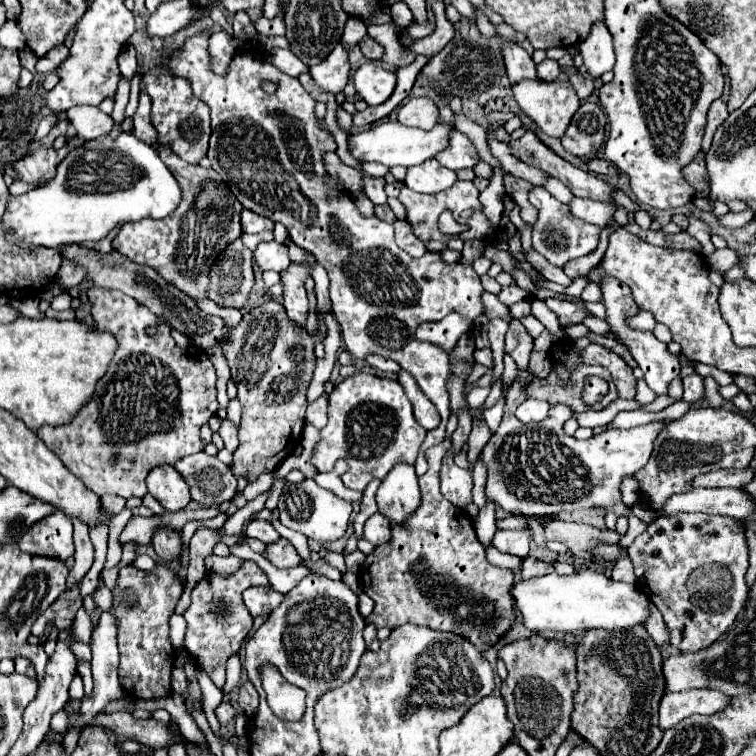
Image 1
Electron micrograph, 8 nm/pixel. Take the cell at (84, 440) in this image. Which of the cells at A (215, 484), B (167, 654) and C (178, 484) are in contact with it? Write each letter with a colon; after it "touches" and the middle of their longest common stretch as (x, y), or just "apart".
A: touches (186, 455)
B: apart
C: touches (151, 470)

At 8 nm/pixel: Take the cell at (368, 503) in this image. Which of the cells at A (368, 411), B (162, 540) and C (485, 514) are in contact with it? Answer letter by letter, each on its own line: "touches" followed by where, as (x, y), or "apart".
A: touches (370, 483)
B: apart
C: apart

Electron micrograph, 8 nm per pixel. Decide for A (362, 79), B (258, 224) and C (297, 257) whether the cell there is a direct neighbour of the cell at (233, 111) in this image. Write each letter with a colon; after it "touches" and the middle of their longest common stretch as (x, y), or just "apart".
A: apart
B: touches (259, 214)
C: touches (298, 245)

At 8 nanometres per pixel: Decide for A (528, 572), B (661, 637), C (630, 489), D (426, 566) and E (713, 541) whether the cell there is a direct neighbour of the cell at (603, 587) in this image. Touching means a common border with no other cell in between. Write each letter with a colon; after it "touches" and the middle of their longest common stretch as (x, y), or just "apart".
A: touches (538, 576)
B: touches (649, 614)
C: apart
D: touches (512, 600)
E: touches (644, 592)

